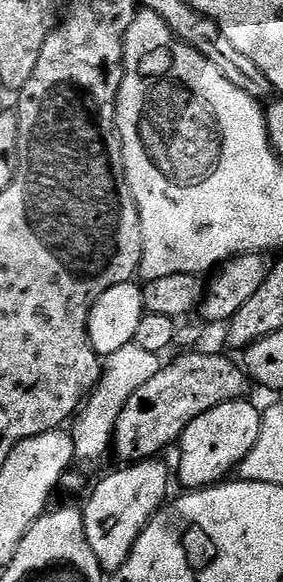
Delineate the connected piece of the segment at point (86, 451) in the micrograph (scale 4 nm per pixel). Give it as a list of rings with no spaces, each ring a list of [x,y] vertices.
[[[133,341],[124,348],[120,348],[120,352],[105,355],[102,364],[102,378],[90,391],[90,397],[86,399],[82,409],[73,419],[72,429],[69,431],[74,441],[74,457],[79,463],[98,462],[106,453],[108,455],[111,453],[114,425],[124,404],[128,404],[128,396],[132,396],[136,388],[148,384],[148,380],[152,380],[152,376],[156,376],[156,372],[160,372],[163,365],[163,355],[147,352]]]

